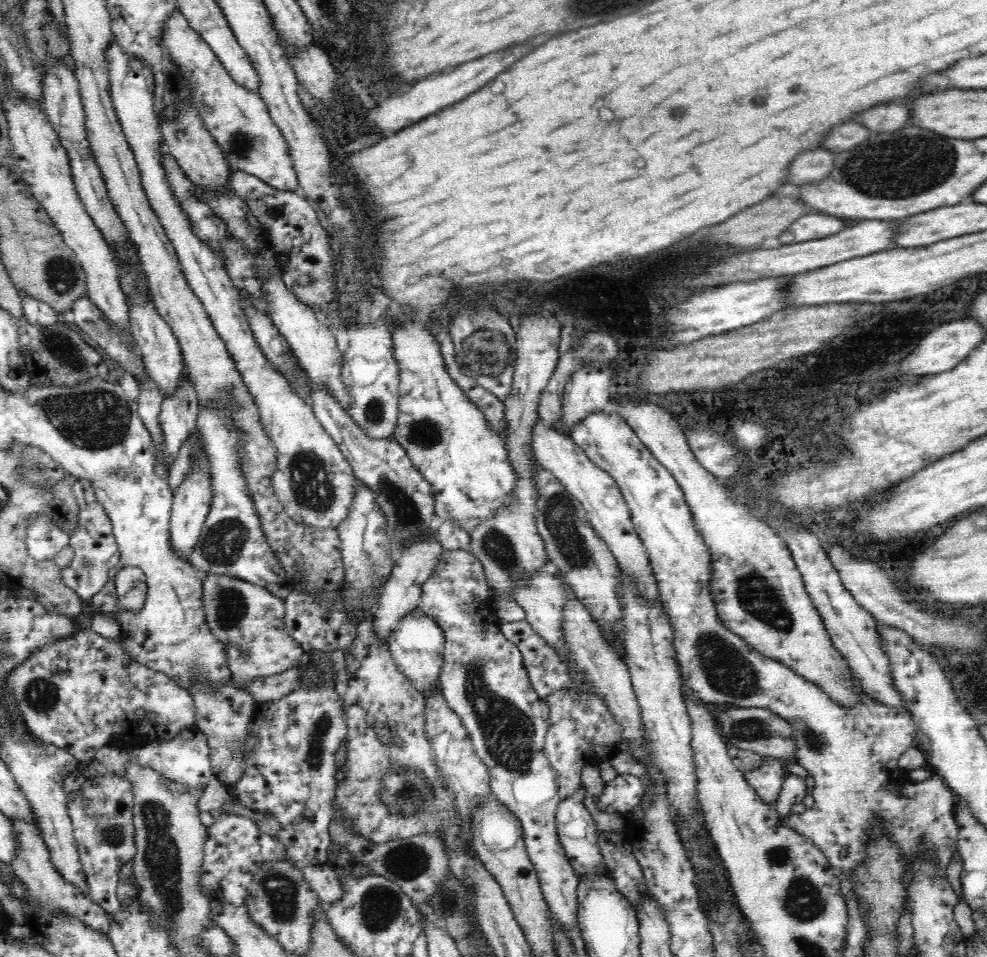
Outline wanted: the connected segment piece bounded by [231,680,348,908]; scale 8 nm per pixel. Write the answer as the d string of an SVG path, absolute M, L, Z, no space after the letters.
M326 680L320 684L302 685L302 688L295 689L281 700L256 702L248 730L255 734L258 746L248 757L250 760L246 762L241 780L231 788L236 804L255 812L268 812L280 823L277 839L284 843L292 862L304 873L304 879L326 908L336 904L344 894L339 878L328 863L331 846L329 824L334 816L332 804L336 799L337 787L336 756L348 731L343 700L344 697L340 697L335 690L335 682Z

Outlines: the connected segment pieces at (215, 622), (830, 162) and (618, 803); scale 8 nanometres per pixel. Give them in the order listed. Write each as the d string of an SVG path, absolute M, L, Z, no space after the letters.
M208 573L202 580L202 604L205 614L205 626L225 646L227 666L231 670L231 682L238 686L264 676L280 674L285 670L296 667L300 662L305 648L290 638L290 633L284 627L286 616L285 599L274 596L268 589L252 584L230 575L215 575Z
M812 150L798 156L790 168L790 182L792 184L808 184L808 182L822 182L834 168L834 154L828 150Z
M624 773L606 781L604 788L598 795L597 807L606 812L626 815L640 804L646 785L633 774Z

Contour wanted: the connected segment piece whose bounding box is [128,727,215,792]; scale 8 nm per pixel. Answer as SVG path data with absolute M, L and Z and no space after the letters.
M198 728L180 731L177 736L168 739L164 744L129 748L130 760L144 767L152 767L165 779L183 784L187 786L188 792L192 792L198 786L206 786L215 775L212 761L210 761L210 747L208 747L206 735L202 734Z

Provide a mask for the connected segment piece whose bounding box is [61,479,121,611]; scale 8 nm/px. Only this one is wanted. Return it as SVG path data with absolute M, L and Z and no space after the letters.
M78 479L73 485L73 494L79 506L77 527L70 534L69 540L69 546L74 551L74 557L71 563L62 570L61 575L63 584L74 590L82 599L85 611L85 609L90 609L87 605L91 598L104 588L107 583L108 570L118 564L121 552L117 545L108 513L102 503L98 501L90 480Z

